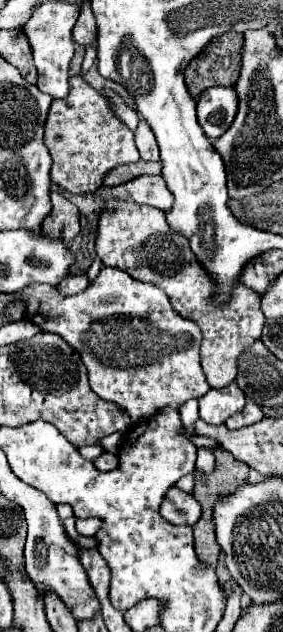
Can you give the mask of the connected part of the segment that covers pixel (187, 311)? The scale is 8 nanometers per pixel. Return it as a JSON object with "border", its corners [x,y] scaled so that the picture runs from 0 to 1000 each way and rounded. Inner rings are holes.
{"border":[[[459,316],[367,320],[346,351],[339,402],[367,421],[403,421],[452,430],[495,446],[530,446],[572,456],[594,465],[608,487],[643,503],[664,503],[707,516],[707,570],[728,601],[749,614],[792,614],[799,608],[834,601],[841,560],[855,557],[855,551],[898,544],[898,538],[912,538],[926,528],[933,497],[919,491],[912,465],[883,462],[883,456],[869,456],[862,449],[834,449],[820,475],[806,481],[749,481],[742,468],[756,468],[756,449],[742,449],[742,437],[693,415],[664,380],[594,358],[572,332],[473,323]]]}

